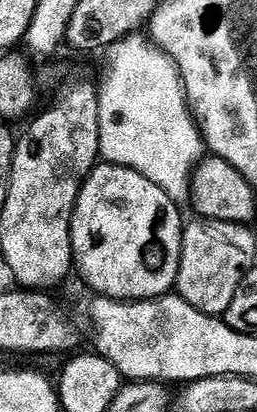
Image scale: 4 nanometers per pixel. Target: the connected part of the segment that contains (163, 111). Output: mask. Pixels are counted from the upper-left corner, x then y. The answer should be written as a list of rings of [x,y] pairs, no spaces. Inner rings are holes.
[[[141,32],[132,34],[111,45],[110,74],[106,77],[106,86],[101,86],[98,106],[100,107],[100,147],[101,160],[106,163],[123,165],[156,183],[174,201],[185,202],[190,196],[190,178],[204,160],[207,152],[206,142],[202,140],[202,130],[190,111],[190,102],[186,99],[186,89],[182,86],[182,77],[174,66],[170,56],[159,49],[149,36]]]

